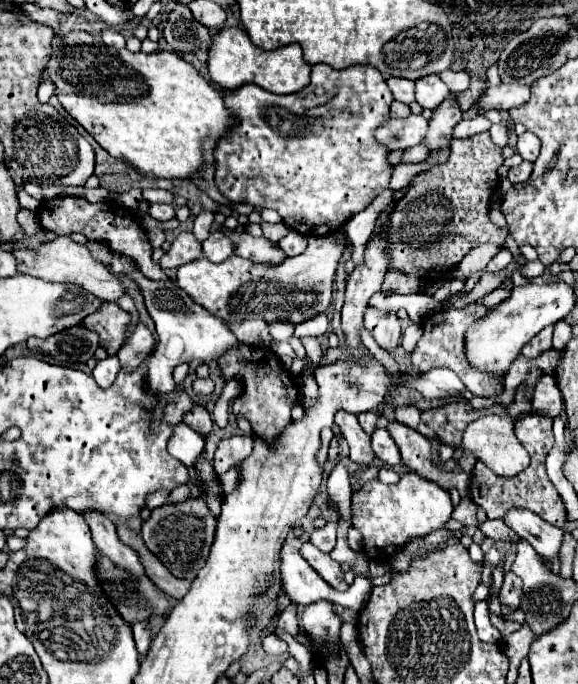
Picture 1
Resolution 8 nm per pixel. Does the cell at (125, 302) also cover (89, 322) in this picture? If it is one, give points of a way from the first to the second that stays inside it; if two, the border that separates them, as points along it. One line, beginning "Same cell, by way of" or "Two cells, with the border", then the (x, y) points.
Two cells, with the border (118, 302), (118, 305), (120, 305), (122, 309), (128, 311), (131, 317), (127, 329), (125, 330), (123, 342)

